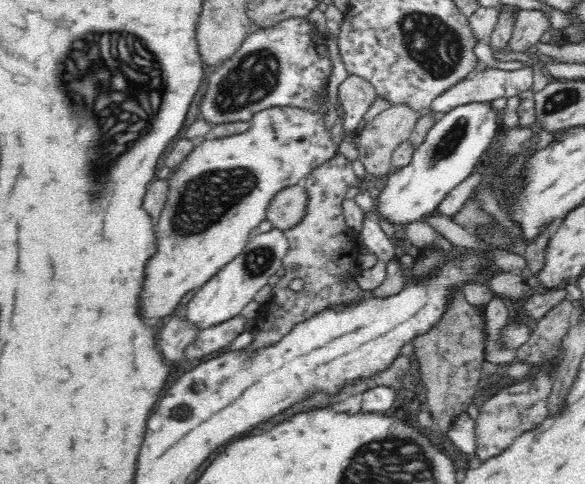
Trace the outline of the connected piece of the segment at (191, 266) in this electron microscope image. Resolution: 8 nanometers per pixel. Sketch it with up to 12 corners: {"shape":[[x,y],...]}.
{"shape":[[270,107],[168,177],[142,321],[244,251],[272,196],[338,153]]}

